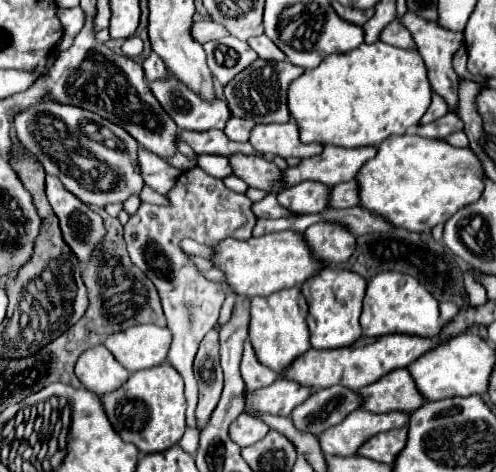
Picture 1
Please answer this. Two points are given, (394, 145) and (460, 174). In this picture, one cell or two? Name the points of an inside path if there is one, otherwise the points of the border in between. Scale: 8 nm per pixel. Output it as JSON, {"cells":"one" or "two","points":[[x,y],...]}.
{"cells":"one","points":[[413,159]]}

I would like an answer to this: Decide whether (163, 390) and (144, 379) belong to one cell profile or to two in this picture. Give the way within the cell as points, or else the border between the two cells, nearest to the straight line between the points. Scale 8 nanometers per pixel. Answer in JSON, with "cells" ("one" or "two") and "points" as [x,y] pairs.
{"cells":"one","points":[[145,392]]}

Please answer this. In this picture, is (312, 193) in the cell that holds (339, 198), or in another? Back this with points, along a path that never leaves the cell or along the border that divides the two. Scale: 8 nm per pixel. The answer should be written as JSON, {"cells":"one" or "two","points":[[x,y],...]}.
{"cells":"two","points":[[327,208],[325,206],[325,202],[328,201],[329,188]]}

